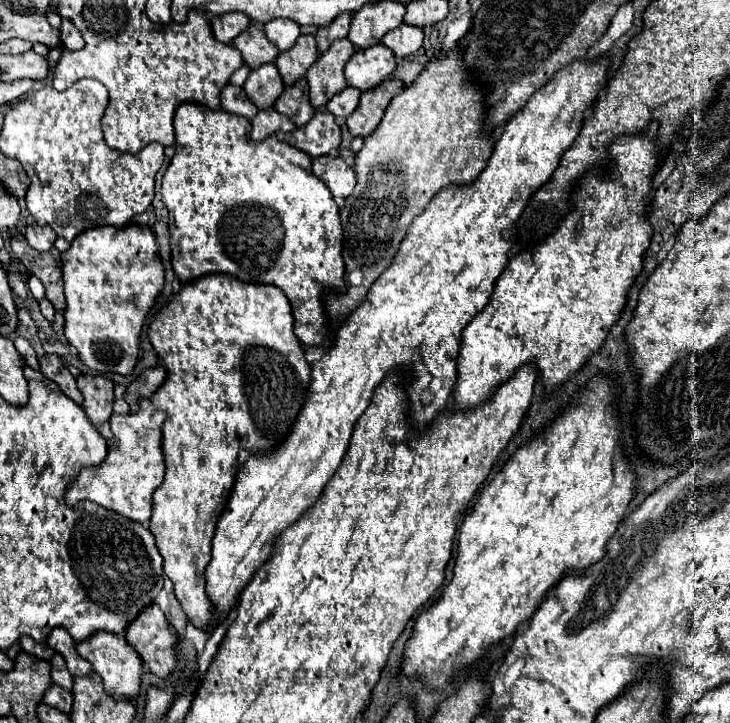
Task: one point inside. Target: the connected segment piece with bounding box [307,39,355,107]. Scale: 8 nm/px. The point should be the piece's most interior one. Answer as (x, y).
(325, 77)

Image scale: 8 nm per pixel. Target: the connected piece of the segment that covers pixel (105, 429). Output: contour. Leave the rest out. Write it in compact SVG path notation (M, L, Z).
M79 375L79 391L83 393L83 411L93 427L107 439L113 439L109 417L113 413L113 381L103 375Z

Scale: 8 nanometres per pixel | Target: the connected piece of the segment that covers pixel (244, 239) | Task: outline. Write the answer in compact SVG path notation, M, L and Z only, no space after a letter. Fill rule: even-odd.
M183 103L177 107L175 117L173 117L173 125L175 125L175 155L163 175L163 185L161 185L161 193L163 193L163 203L169 209L171 215L171 263L173 263L173 271L179 277L179 281L193 281L195 277L201 277L205 273L227 273L233 275L241 281L255 281L255 283L271 283L277 285L289 299L291 307L293 307L293 317L295 317L295 335L305 343L305 345L323 345L323 341L327 337L331 337L329 333L329 325L327 325L327 317L323 311L323 291L333 289L333 291L343 291L345 289L345 263L341 257L341 249L343 249L343 229L341 229L341 219L339 219L339 207L333 201L331 191L323 185L323 181L319 181L307 167L311 157L307 157L307 153L279 141L277 137L269 137L263 141L251 141L249 139L249 119L247 117L239 117L233 113L225 113L223 109L207 109L205 105L195 105L195 103Z

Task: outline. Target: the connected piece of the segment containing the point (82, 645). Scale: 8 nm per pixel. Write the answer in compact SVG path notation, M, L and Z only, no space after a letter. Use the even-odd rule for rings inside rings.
M99 631L99 633L93 633L91 637L87 637L85 641L75 643L75 649L91 663L93 671L103 679L103 687L107 689L107 693L111 697L129 699L139 693L139 677L141 677L143 663L139 659L139 655L135 653L135 649L125 641L125 637L119 637L119 635L107 633L107 631Z

